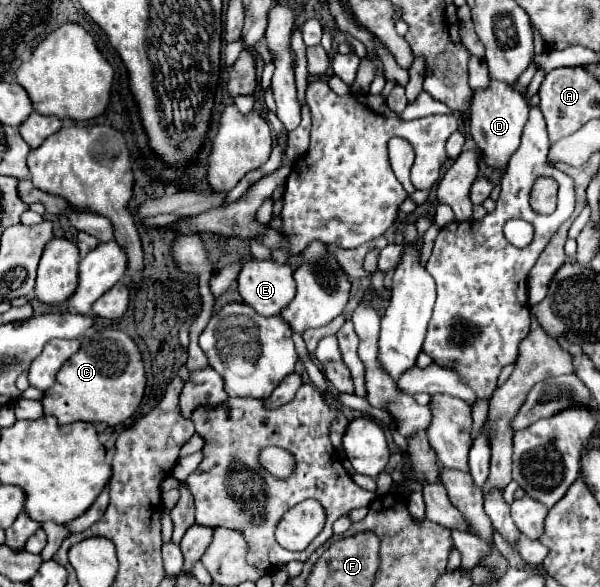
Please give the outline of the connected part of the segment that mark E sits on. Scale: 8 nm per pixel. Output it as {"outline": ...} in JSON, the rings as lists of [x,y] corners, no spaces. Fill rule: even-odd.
{"outline":[[[251,260],[241,268],[239,294],[261,316],[277,316],[295,296],[293,268],[271,260]]]}

